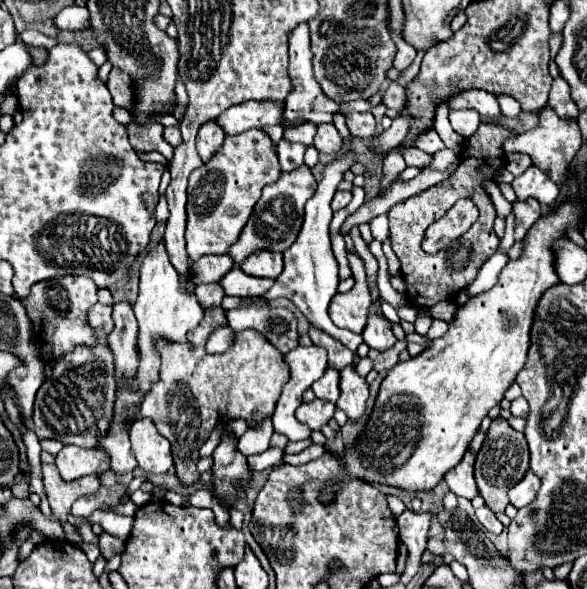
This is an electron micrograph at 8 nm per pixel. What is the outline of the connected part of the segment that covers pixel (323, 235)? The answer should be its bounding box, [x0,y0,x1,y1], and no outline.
[263,152,363,350]

